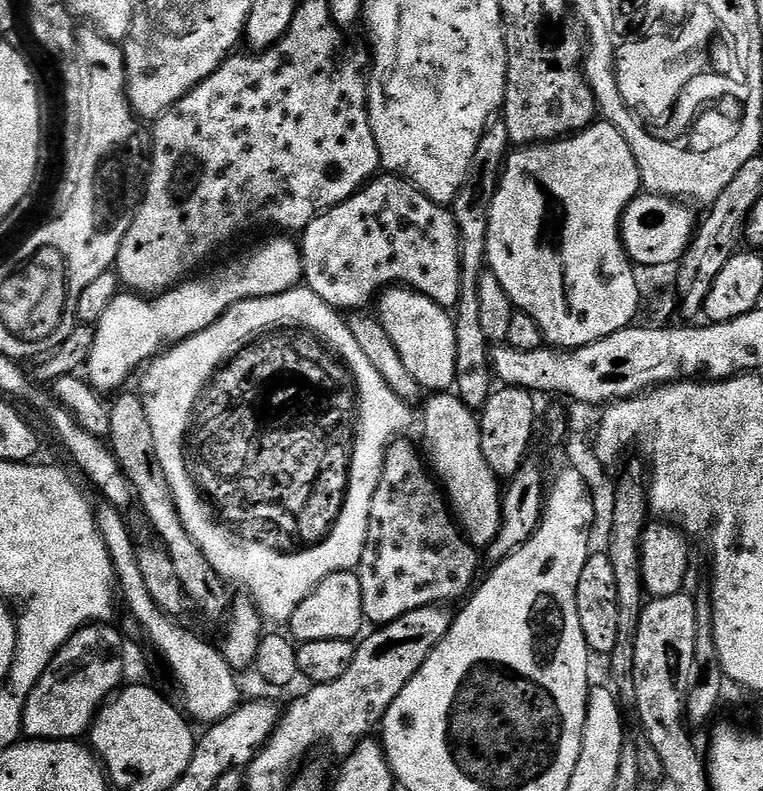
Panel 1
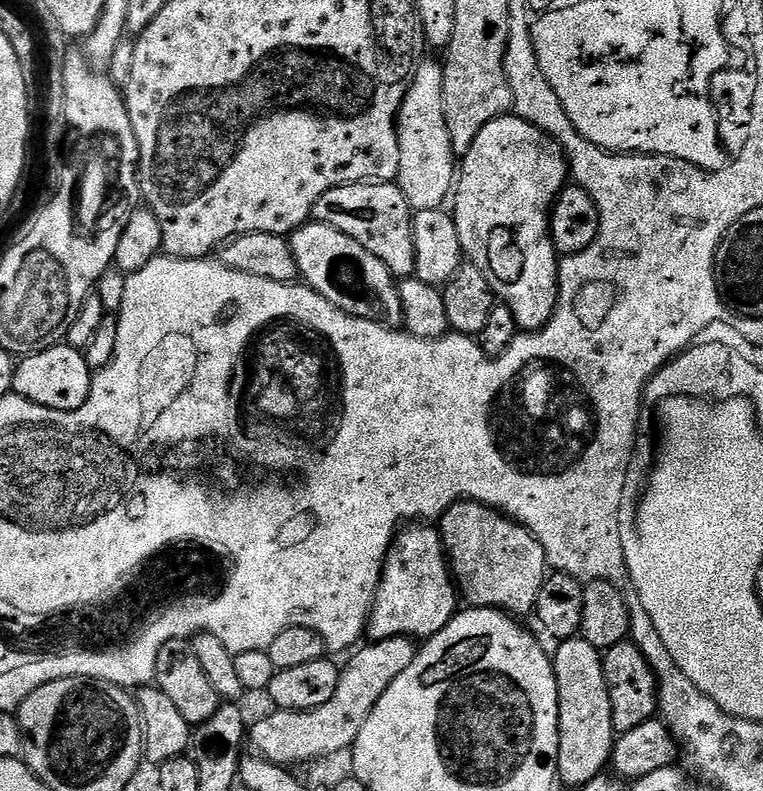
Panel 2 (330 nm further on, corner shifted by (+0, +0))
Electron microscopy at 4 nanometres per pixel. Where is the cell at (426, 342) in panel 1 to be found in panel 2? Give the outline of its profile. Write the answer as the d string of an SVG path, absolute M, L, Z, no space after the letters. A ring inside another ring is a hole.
M309 222L296 229L291 233L290 243L303 283L331 302L334 308L349 312L351 316L381 316L388 322L401 319L402 302L397 277L385 264L378 262L366 246L358 246L358 242L346 238L342 230L334 230L334 226L319 222Z

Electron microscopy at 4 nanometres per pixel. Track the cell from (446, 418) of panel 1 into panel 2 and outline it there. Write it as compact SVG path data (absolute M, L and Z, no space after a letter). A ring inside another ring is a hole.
M459 500L458 503L449 506L444 511L444 515L440 517L438 527L440 530L440 541L444 544L444 555L448 557L448 566L452 569L453 577L458 585L459 595L462 597L465 605L474 608L498 608L500 611L509 613L516 618L524 618L520 616L531 617L533 615L538 602L538 594L542 590L546 577L549 575L550 565L542 542L538 542L538 538L531 530L523 528L517 520L511 520L508 516L505 516L499 508L491 508L489 504L479 504L477 500Z

